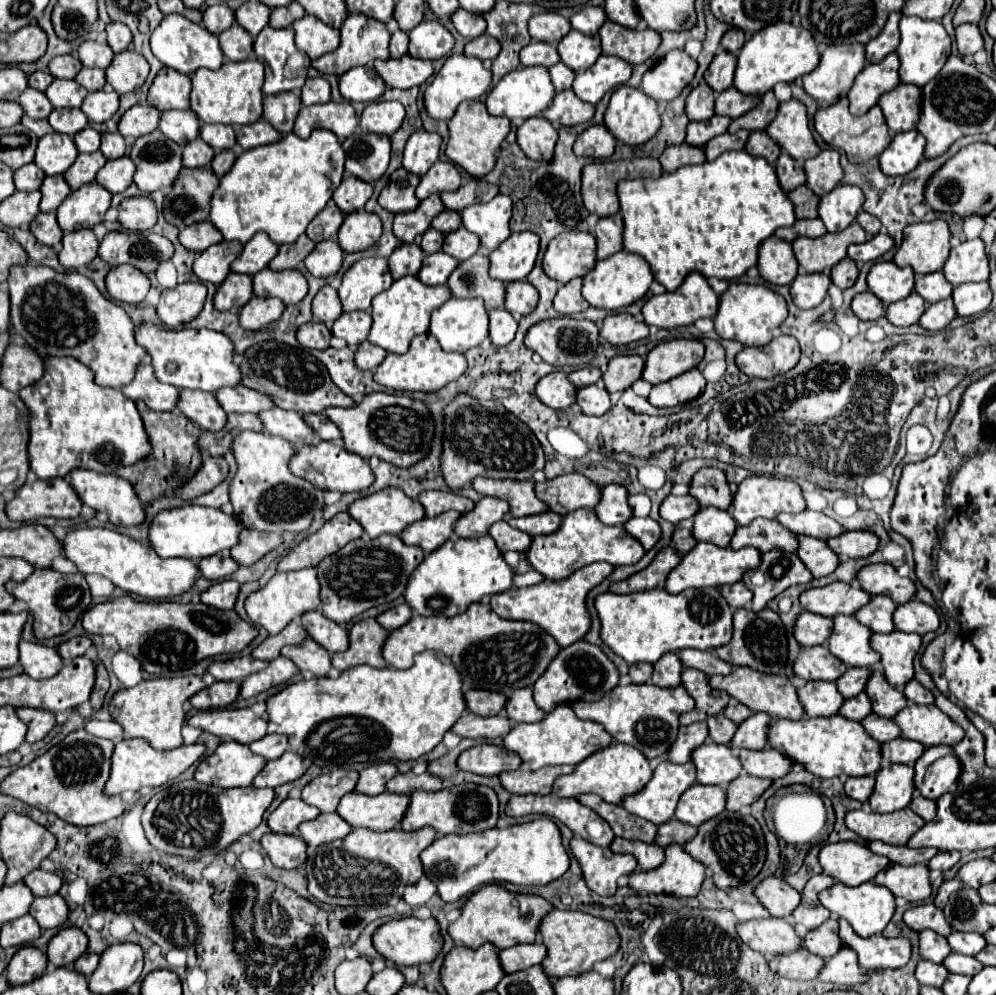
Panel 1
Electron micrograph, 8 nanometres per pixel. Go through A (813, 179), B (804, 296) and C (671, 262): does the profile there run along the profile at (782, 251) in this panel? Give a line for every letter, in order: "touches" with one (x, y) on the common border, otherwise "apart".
A: apart
B: touches (794, 277)
C: touches (759, 246)

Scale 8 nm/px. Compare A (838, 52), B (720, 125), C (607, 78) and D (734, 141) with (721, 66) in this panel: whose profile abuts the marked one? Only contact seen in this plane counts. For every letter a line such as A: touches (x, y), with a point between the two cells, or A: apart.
A: apart
B: apart
C: apart
D: apart

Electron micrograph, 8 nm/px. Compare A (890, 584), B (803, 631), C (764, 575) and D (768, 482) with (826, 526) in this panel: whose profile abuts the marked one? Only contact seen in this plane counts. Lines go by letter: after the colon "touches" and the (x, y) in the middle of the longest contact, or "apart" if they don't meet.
A: apart
B: apart
C: apart
D: touches (791, 512)

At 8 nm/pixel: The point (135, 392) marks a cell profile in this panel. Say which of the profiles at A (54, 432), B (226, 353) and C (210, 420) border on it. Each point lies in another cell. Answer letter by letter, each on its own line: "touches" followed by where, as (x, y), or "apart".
A: touches (127, 397)
B: touches (161, 380)
C: touches (178, 399)

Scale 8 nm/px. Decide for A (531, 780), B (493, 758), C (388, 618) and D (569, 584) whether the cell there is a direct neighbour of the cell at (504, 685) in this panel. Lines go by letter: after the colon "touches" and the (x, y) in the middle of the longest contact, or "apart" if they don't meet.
A: apart
B: apart
C: touches (403, 624)
D: touches (524, 620)

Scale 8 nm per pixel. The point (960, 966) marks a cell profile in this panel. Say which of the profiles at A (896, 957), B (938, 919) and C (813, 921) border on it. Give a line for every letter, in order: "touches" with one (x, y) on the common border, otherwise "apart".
A: apart
B: apart
C: apart

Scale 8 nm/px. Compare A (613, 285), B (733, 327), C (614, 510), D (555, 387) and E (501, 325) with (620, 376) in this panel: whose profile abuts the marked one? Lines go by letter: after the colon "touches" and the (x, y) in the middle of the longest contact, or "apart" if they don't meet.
A: apart
B: apart
C: apart
D: apart
E: apart

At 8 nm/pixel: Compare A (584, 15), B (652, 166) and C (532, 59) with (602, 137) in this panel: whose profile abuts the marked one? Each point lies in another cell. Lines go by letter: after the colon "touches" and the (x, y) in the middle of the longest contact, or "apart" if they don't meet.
A: apart
B: touches (599, 160)
C: apart

